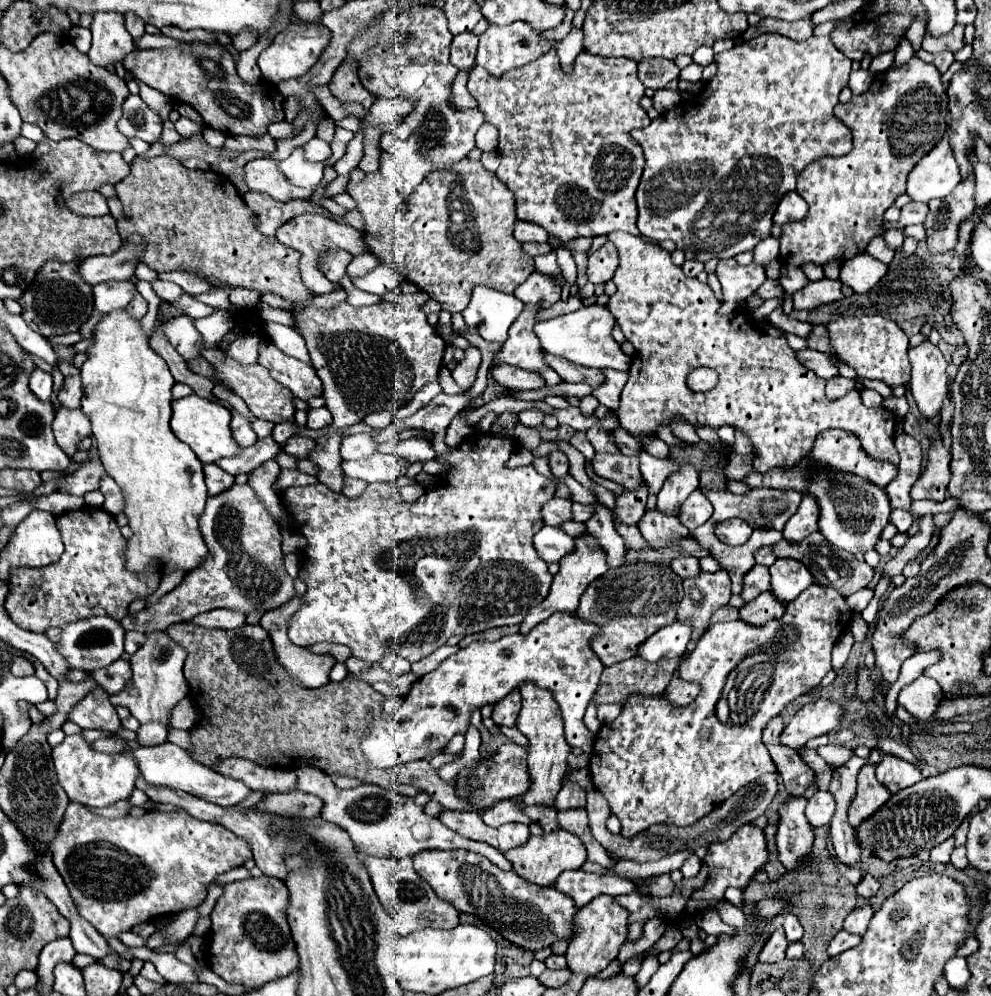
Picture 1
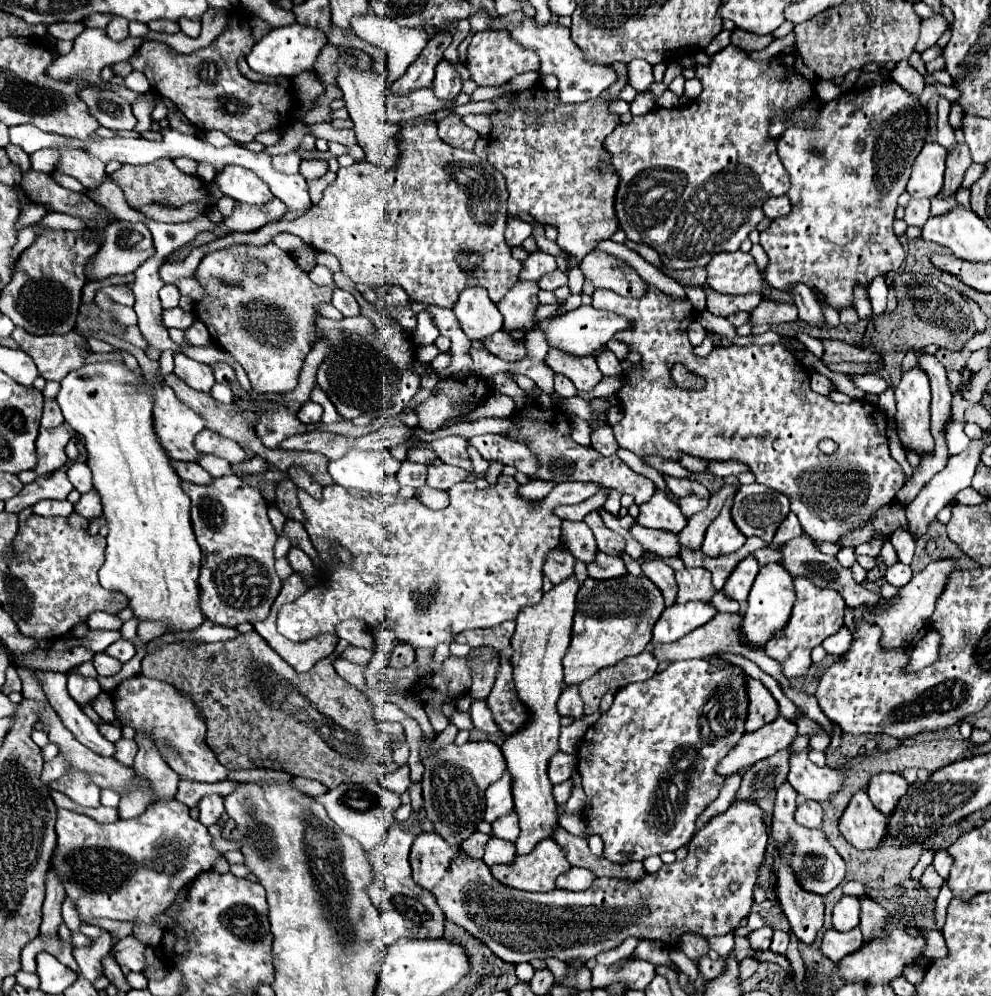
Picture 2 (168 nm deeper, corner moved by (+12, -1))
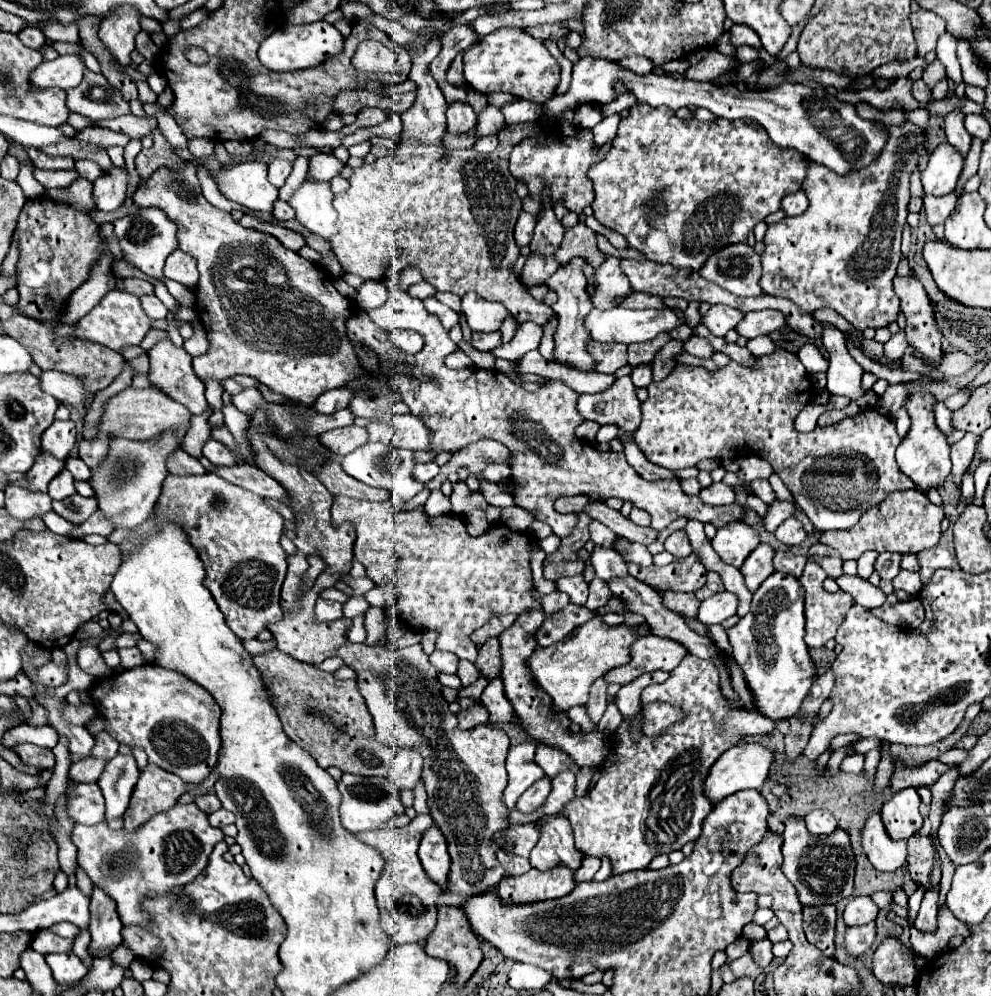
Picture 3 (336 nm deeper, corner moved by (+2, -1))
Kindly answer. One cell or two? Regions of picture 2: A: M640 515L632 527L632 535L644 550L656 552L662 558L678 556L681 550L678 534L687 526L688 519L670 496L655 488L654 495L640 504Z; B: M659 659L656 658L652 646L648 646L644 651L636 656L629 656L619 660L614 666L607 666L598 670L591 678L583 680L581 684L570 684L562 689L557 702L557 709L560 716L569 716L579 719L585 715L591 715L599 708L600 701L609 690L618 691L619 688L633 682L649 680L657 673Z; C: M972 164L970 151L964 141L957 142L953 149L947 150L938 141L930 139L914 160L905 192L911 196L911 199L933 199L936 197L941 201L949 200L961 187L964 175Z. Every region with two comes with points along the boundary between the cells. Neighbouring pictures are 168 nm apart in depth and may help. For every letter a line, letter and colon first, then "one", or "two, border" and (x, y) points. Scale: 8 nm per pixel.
A: two, border (636, 523), (646, 527), (668, 529), (677, 534)
B: two, border (579, 684), (578, 690), (585, 714)
C: two, border (948, 150), (946, 152), (943, 183), (935, 196)

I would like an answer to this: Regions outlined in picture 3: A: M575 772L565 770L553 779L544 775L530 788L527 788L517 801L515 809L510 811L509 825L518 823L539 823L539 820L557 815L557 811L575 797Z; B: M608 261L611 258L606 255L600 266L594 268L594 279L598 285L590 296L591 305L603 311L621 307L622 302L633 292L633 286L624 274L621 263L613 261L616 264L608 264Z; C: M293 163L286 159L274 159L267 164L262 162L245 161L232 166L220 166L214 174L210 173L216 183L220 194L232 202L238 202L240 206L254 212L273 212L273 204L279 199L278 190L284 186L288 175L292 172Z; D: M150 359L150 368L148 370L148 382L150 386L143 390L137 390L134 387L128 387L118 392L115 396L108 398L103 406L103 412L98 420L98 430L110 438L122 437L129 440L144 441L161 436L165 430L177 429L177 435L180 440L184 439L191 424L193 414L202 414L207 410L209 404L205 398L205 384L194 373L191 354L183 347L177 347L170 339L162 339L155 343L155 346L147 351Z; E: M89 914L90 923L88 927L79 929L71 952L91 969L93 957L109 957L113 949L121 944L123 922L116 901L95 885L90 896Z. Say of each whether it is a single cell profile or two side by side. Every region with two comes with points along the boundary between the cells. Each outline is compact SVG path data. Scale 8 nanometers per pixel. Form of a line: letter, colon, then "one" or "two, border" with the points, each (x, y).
A: two, border (552, 779), (549, 794), (536, 809), (529, 813), (523, 813), (515, 809)
B: one
C: two, border (267, 166), (266, 177), (273, 185), (279, 188)
D: two, border (150, 386), (160, 389), (167, 396), (182, 404), (192, 414)
E: two, border (87, 927), (90, 935), (87, 949), (92, 957)

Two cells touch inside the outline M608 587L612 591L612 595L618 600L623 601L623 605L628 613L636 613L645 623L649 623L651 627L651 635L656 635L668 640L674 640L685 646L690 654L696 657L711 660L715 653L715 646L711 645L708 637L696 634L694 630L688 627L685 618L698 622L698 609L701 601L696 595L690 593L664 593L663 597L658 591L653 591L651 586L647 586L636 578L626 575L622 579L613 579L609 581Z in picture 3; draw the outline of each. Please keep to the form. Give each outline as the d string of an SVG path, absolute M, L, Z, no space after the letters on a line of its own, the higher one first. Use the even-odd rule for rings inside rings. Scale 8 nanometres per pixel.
M626 575L626 577L622 579L613 579L613 581L609 581L608 587L612 591L613 596L623 601L623 605L628 613L636 613L645 623L649 623L651 635L674 640L674 642L678 642L682 644L682 646L685 646L690 654L699 658L711 660L711 658L716 655L715 646L711 645L710 639L698 633L696 634L694 630L688 627L685 618L670 613L670 610L665 608L662 604L663 597L658 594L658 591L653 591L651 586L647 586L636 580L636 578Z
M664 593L663 606L670 610L670 613L679 615L679 617L690 618L698 622L698 609L701 601L696 598L696 595L690 593Z

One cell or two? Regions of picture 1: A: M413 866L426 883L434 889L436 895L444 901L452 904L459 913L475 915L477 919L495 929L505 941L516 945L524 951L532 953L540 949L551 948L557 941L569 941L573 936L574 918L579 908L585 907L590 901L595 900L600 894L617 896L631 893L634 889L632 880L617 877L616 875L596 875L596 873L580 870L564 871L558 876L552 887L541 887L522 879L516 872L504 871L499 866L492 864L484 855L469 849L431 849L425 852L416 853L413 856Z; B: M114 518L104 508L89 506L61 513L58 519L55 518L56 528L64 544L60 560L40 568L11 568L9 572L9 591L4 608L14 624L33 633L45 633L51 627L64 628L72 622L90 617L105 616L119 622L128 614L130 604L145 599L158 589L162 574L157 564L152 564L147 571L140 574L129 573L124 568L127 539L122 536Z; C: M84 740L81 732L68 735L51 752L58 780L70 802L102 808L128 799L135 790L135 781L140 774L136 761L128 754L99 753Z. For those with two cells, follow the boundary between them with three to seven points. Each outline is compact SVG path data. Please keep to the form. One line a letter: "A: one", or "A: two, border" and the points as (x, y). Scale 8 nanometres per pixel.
A: two, border (552, 886), (567, 894), (578, 908)
B: one
C: one

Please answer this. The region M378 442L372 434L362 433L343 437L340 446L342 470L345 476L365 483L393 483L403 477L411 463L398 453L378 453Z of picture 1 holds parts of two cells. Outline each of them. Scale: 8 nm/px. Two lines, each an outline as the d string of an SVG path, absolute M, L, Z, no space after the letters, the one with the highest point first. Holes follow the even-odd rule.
M362 433L343 437L340 446L342 460L365 459L377 453L378 442L372 438L372 434Z
M374 453L365 459L343 460L341 467L345 476L365 483L393 483L403 477L411 463L398 453Z

